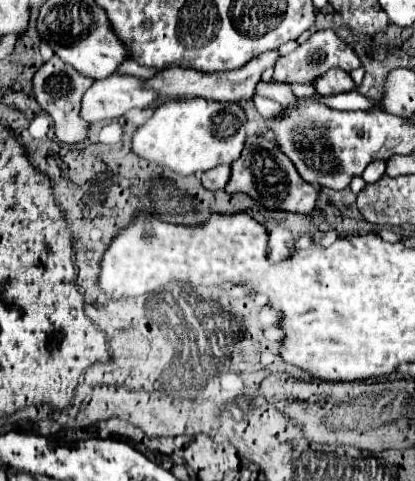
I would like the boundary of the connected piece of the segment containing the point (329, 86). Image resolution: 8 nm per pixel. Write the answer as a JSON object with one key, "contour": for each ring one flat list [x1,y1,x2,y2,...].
{"contour":[[332,68,324,76,316,78,312,86,316,88,316,92,320,96,332,96,332,94,338,94,338,92,352,90,354,88,354,82,352,82,350,74,344,72,342,68]]}

